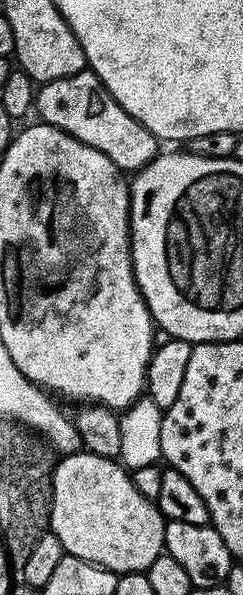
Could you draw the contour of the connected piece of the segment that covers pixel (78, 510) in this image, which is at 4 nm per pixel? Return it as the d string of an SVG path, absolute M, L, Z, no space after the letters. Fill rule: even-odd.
M71 455L60 458L55 466L55 494L51 513L50 534L61 541L64 552L81 561L89 561L89 565L97 565L101 569L109 569L114 575L125 573L147 572L167 550L167 528L169 526L165 513L161 509L158 498L141 489L137 481L133 481L131 468L110 455Z

